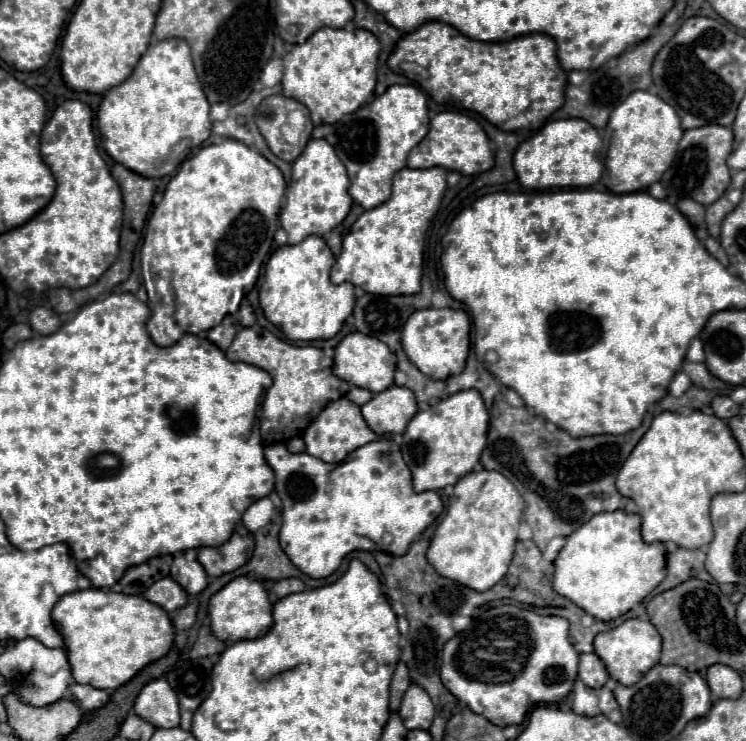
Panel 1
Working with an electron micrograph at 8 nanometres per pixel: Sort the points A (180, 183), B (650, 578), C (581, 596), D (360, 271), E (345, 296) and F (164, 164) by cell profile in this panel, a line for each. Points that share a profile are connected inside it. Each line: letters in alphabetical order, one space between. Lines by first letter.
A
B C
D
E
F

